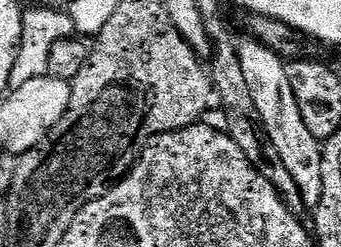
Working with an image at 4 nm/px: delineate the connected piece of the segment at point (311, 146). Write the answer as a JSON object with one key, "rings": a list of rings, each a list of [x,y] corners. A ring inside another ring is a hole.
{"rings":[[[244,38],[236,45],[238,61],[242,64],[243,77],[250,88],[254,105],[270,142],[274,144],[282,163],[298,184],[305,209],[314,210],[322,198],[322,144],[310,134],[306,122],[302,122],[302,110],[298,110],[298,98],[294,98],[294,86],[290,86],[288,64],[274,50],[262,46],[257,40]]]}

